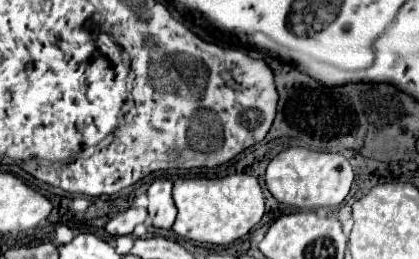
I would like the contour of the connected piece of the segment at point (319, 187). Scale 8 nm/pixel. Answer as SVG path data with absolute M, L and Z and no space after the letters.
M290 147L270 161L264 181L276 201L310 211L318 207L338 207L350 193L354 171L348 159L340 153L318 153L304 147Z

